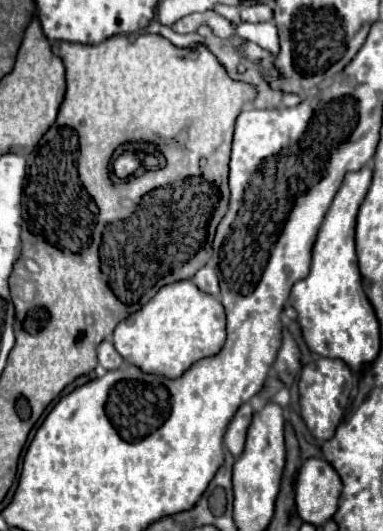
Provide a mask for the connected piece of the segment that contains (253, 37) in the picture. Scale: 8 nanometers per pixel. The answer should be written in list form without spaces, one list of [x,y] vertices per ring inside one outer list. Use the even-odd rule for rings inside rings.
[[[272,21],[266,23],[242,23],[238,25],[238,35],[246,37],[254,43],[258,43],[262,49],[270,51],[272,55],[278,55],[278,29]]]

